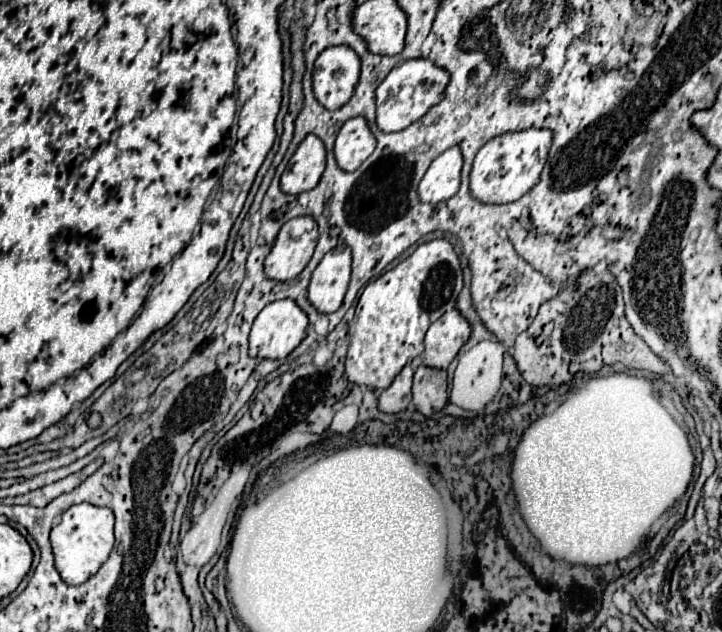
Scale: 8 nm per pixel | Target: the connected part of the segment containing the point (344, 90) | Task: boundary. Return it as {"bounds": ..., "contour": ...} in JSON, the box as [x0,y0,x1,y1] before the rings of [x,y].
{"bounds":[312,48,360,110],"contour":[[[326,48],[314,62],[312,90],[316,100],[328,110],[344,106],[356,88],[358,76],[360,60],[352,48]]]}

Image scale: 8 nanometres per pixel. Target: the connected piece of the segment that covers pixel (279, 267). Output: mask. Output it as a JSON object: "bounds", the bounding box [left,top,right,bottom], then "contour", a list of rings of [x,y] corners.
{"bounds":[264,216,318,282],"contour":[[[298,216],[288,220],[266,256],[264,274],[270,280],[286,282],[298,276],[310,262],[318,242],[318,224],[312,216]]]}

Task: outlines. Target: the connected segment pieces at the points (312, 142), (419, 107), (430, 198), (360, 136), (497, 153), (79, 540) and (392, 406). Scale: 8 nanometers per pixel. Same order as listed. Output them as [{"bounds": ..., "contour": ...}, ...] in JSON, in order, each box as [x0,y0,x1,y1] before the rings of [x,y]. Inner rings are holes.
[{"bounds":[280,134,326,194],"contour":[[[308,134],[300,142],[298,150],[288,162],[286,172],[280,178],[282,192],[300,194],[300,192],[312,190],[320,182],[324,168],[326,168],[324,144],[322,140],[318,140],[318,136]]]},{"bounds":[376,58,450,132],"contour":[[[430,58],[406,60],[396,66],[376,88],[376,124],[382,132],[398,132],[420,120],[434,104],[442,100],[444,88],[450,80],[450,74],[444,68],[438,68]]]},{"bounds":[418,146,462,204],"contour":[[[458,146],[442,152],[428,168],[418,184],[418,198],[422,202],[438,204],[452,198],[460,188],[462,152]]]},{"bounds":[336,118,376,172],"contour":[[[350,118],[336,136],[336,162],[342,170],[354,172],[376,148],[376,138],[372,136],[364,118]]]},{"bounds":[470,128,552,204],"contour":[[[540,128],[510,132],[486,142],[476,154],[470,170],[470,194],[482,204],[508,204],[522,198],[540,180],[550,142],[552,132]]]},{"bounds":[50,502,114,584],"contour":[[[88,502],[76,504],[60,516],[58,524],[52,526],[50,544],[60,578],[66,584],[82,584],[98,572],[114,548],[114,512],[106,506],[94,506]]]},{"bounds":[378,364,412,414],"contour":[[[406,364],[402,368],[402,372],[394,378],[394,382],[382,390],[380,398],[378,398],[378,408],[382,412],[394,414],[394,412],[402,412],[408,408],[408,404],[412,402],[412,366]]]}]

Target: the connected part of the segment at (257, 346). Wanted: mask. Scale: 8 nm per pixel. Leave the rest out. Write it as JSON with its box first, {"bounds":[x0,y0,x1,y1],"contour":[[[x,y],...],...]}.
{"bounds":[250,298,308,360],"contour":[[[284,298],[268,304],[254,320],[250,330],[250,356],[252,358],[270,358],[270,360],[282,360],[286,358],[306,336],[308,318],[306,314],[296,306],[294,300]]]}

